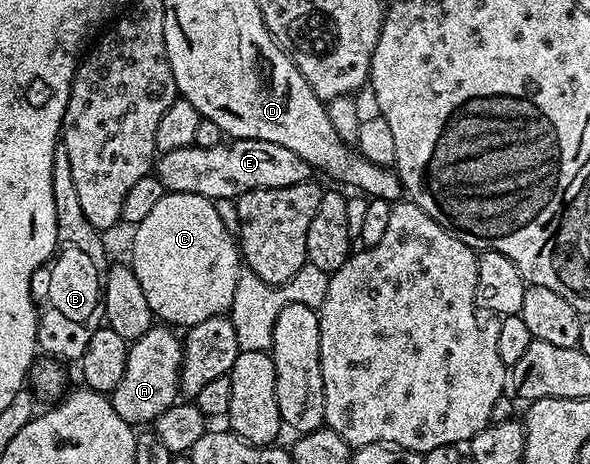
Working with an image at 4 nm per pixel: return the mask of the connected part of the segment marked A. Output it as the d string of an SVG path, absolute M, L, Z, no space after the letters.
M153 324L141 338L129 345L126 360L126 376L122 376L122 384L111 392L112 407L122 420L126 420L134 428L144 428L155 423L162 412L177 405L180 394L180 365L184 359L182 338L175 329L164 324Z

